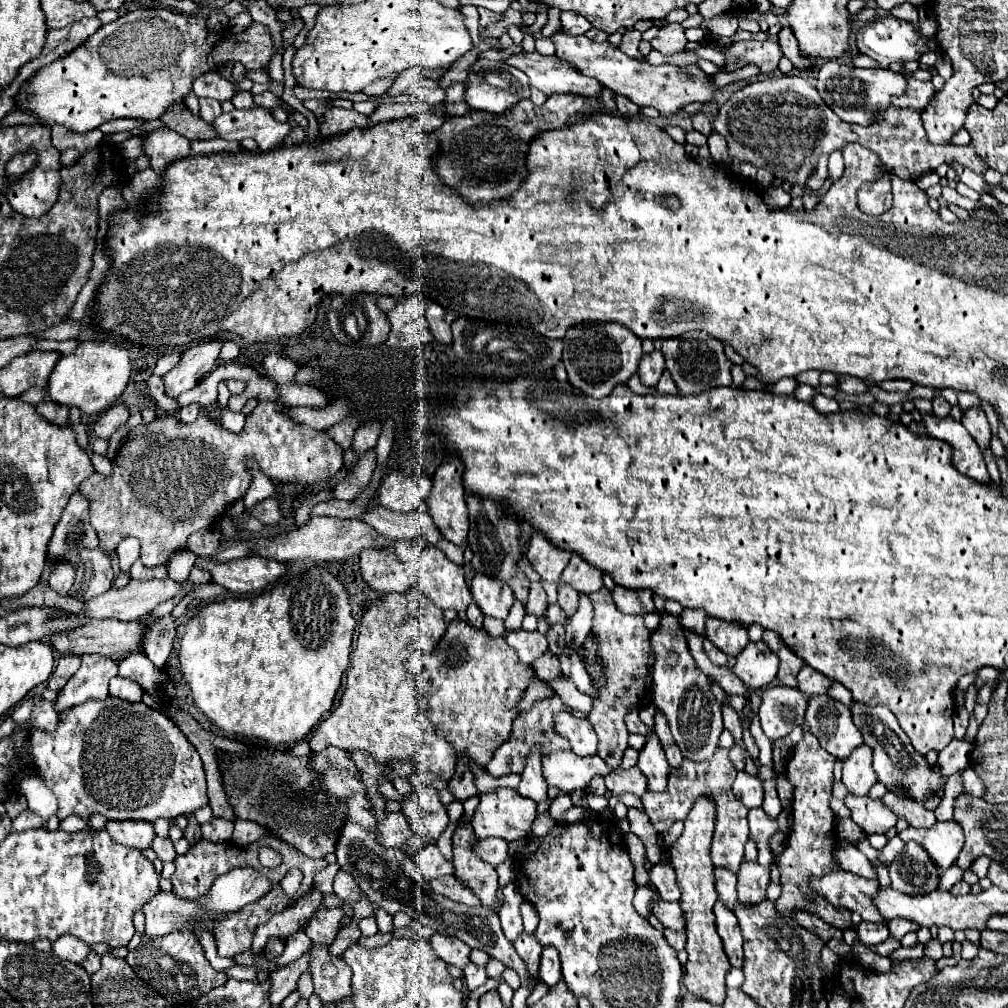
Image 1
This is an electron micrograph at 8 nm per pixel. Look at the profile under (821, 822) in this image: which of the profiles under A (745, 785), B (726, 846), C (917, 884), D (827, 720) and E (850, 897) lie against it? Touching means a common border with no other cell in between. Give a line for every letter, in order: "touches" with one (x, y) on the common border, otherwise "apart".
A: apart
B: apart
C: apart
D: touches (819, 743)
E: touches (826, 896)

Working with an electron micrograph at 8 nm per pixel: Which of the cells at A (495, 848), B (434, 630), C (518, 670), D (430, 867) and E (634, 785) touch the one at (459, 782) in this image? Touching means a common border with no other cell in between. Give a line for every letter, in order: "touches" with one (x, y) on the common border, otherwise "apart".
A: apart
B: touches (455, 768)
C: touches (470, 756)
D: apart
E: apart

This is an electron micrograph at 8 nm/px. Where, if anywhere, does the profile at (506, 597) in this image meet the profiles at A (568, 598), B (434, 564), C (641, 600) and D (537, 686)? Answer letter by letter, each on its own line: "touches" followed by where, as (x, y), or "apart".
A: apart
B: touches (470, 591)
C: apart
D: apart

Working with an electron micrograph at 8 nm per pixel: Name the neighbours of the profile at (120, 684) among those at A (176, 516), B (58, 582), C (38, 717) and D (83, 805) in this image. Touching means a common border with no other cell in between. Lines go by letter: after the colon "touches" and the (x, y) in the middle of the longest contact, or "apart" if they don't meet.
A: apart
B: apart
C: apart
D: touches (124, 699)

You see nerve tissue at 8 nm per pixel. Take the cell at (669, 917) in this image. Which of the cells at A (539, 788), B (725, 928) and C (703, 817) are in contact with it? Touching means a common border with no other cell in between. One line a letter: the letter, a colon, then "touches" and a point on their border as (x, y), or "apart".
A: apart
B: apart
C: touches (684, 915)

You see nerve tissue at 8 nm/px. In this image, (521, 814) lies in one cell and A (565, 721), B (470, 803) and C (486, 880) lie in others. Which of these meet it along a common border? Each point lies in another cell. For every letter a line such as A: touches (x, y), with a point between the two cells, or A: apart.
A: apart
B: touches (475, 808)
C: touches (472, 829)

